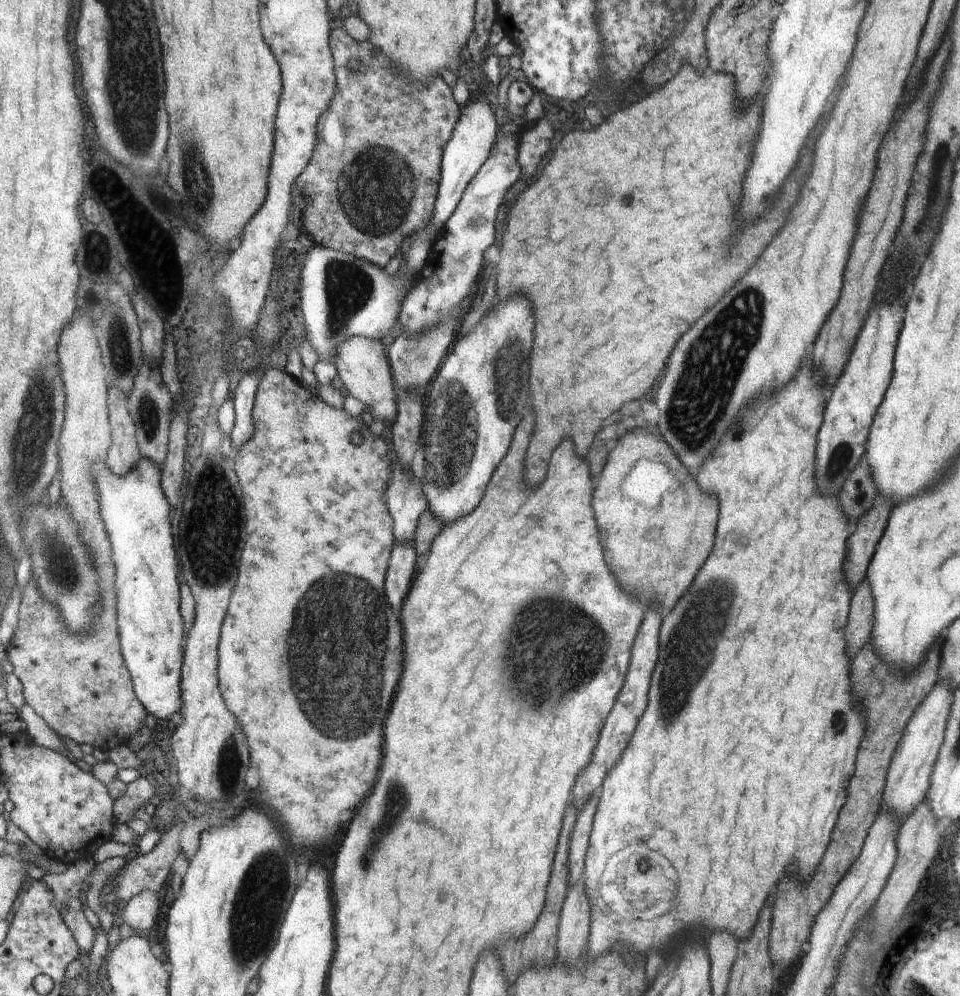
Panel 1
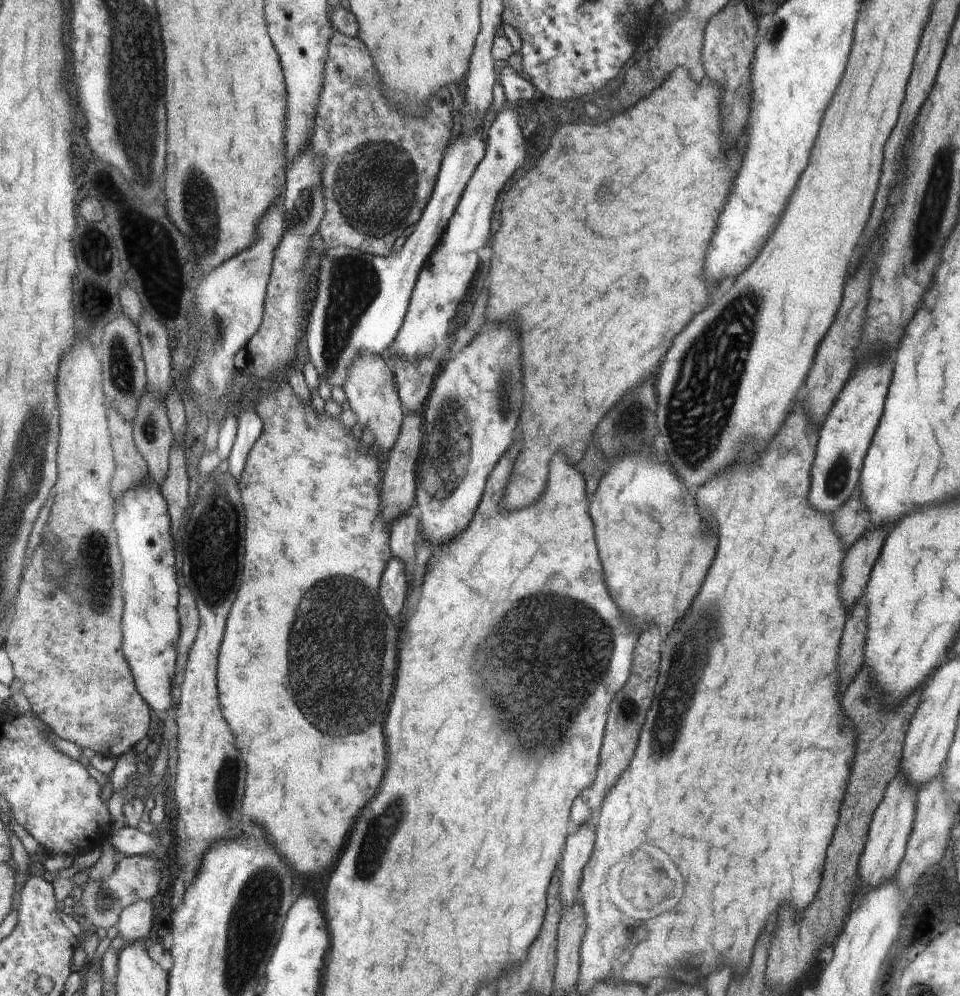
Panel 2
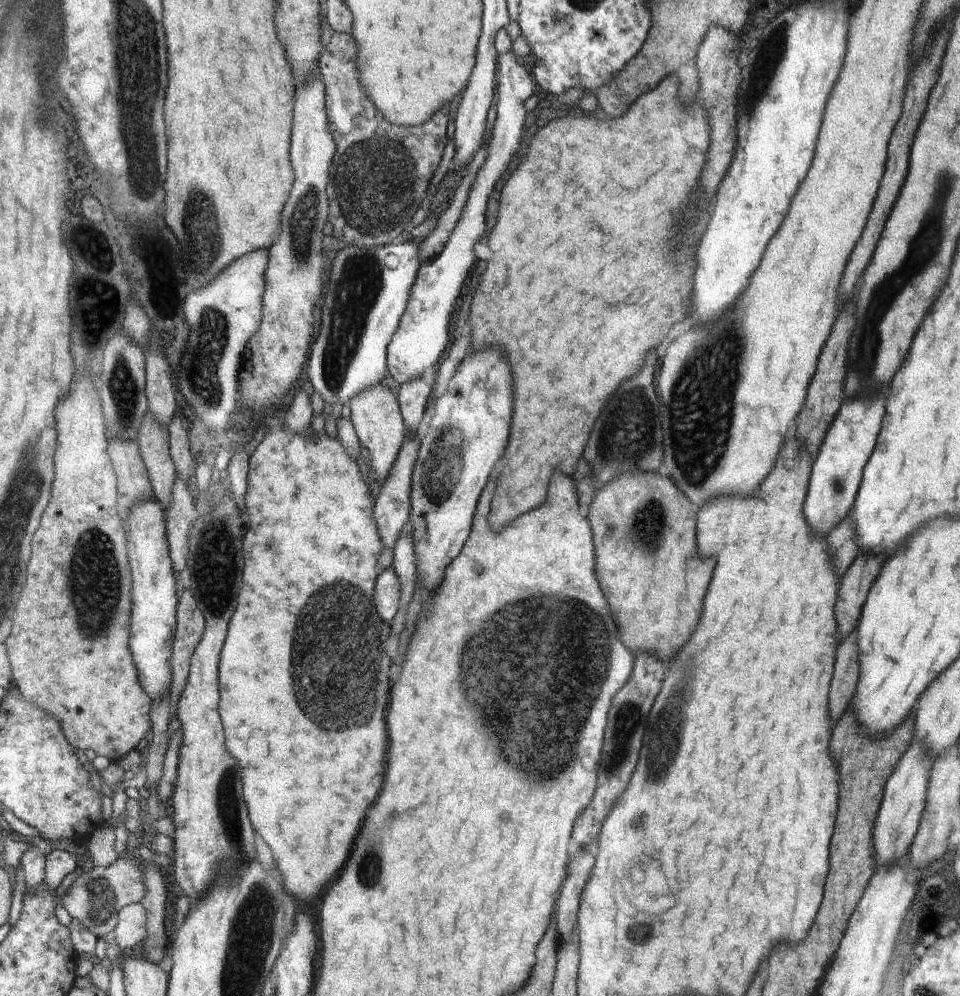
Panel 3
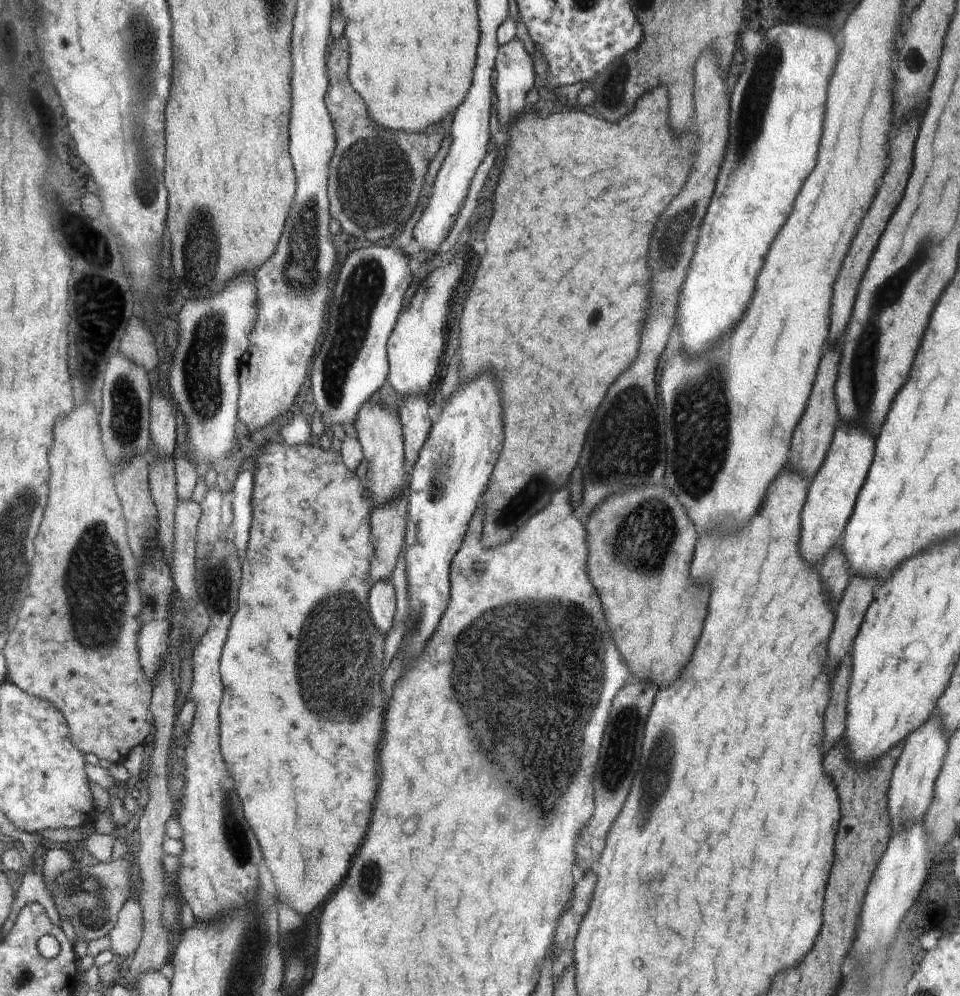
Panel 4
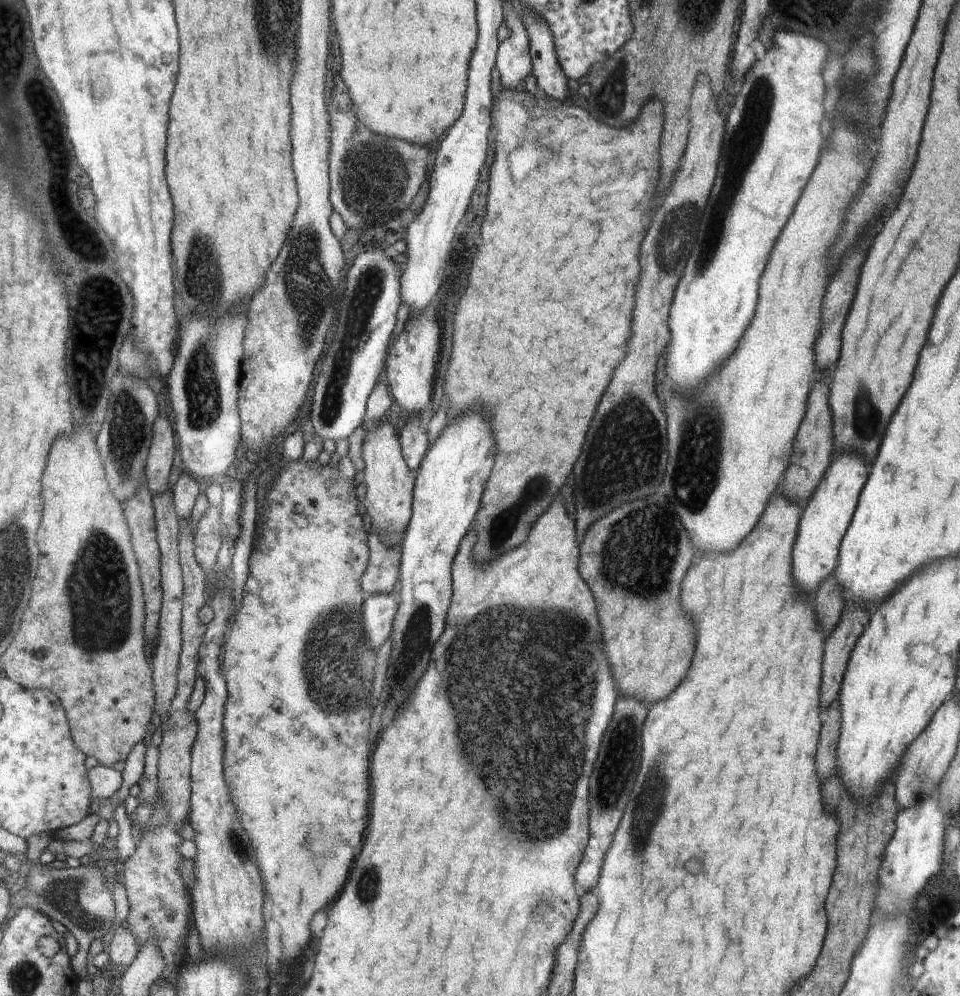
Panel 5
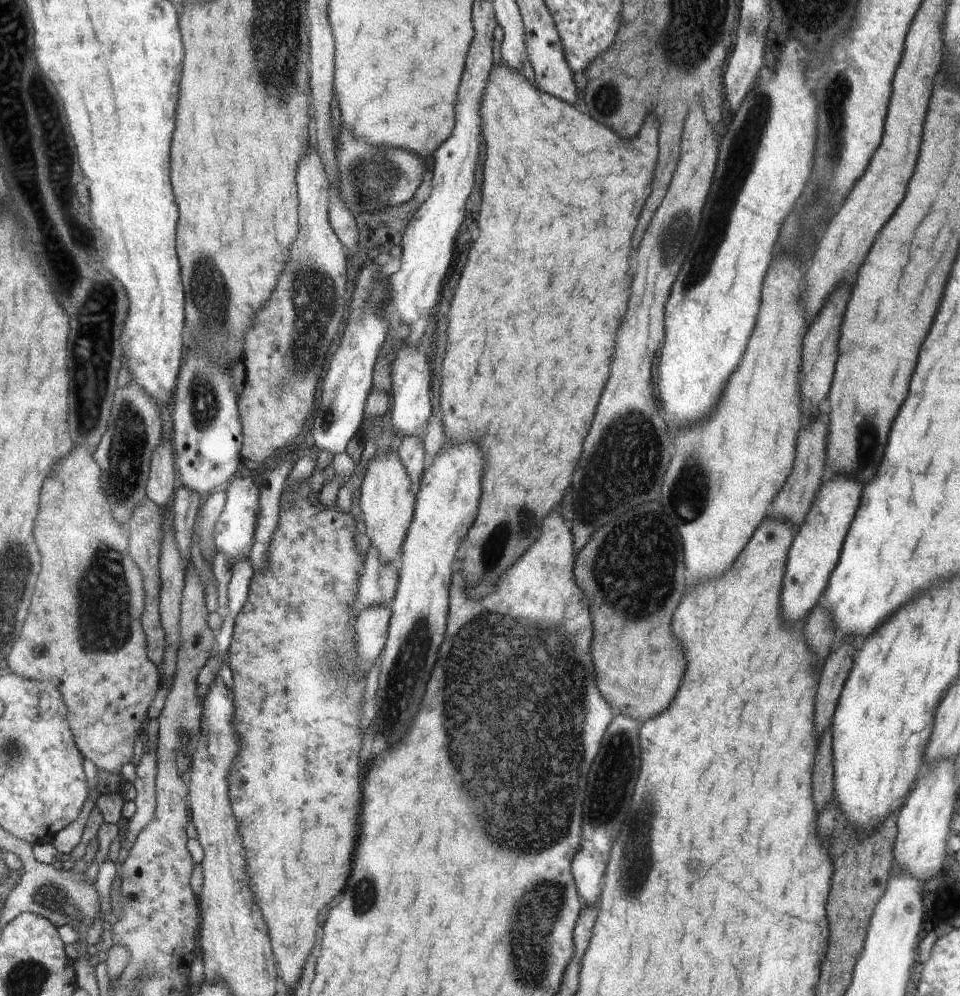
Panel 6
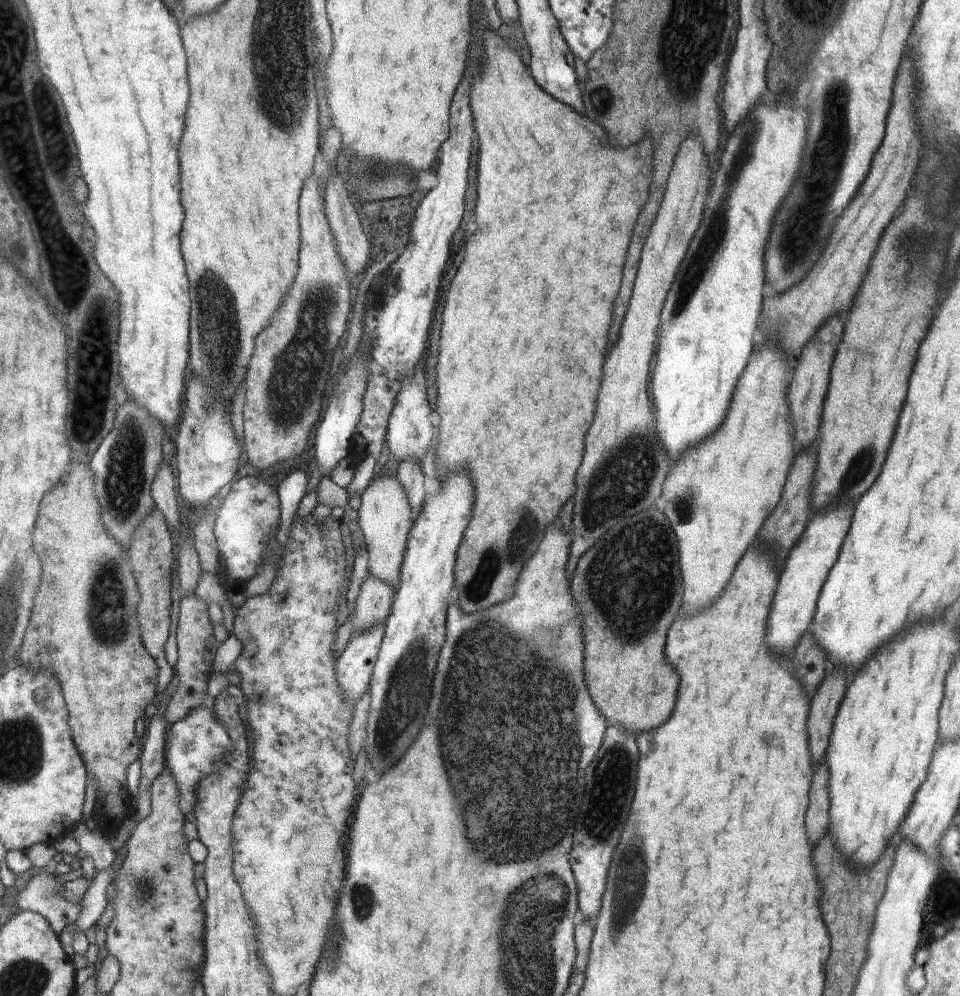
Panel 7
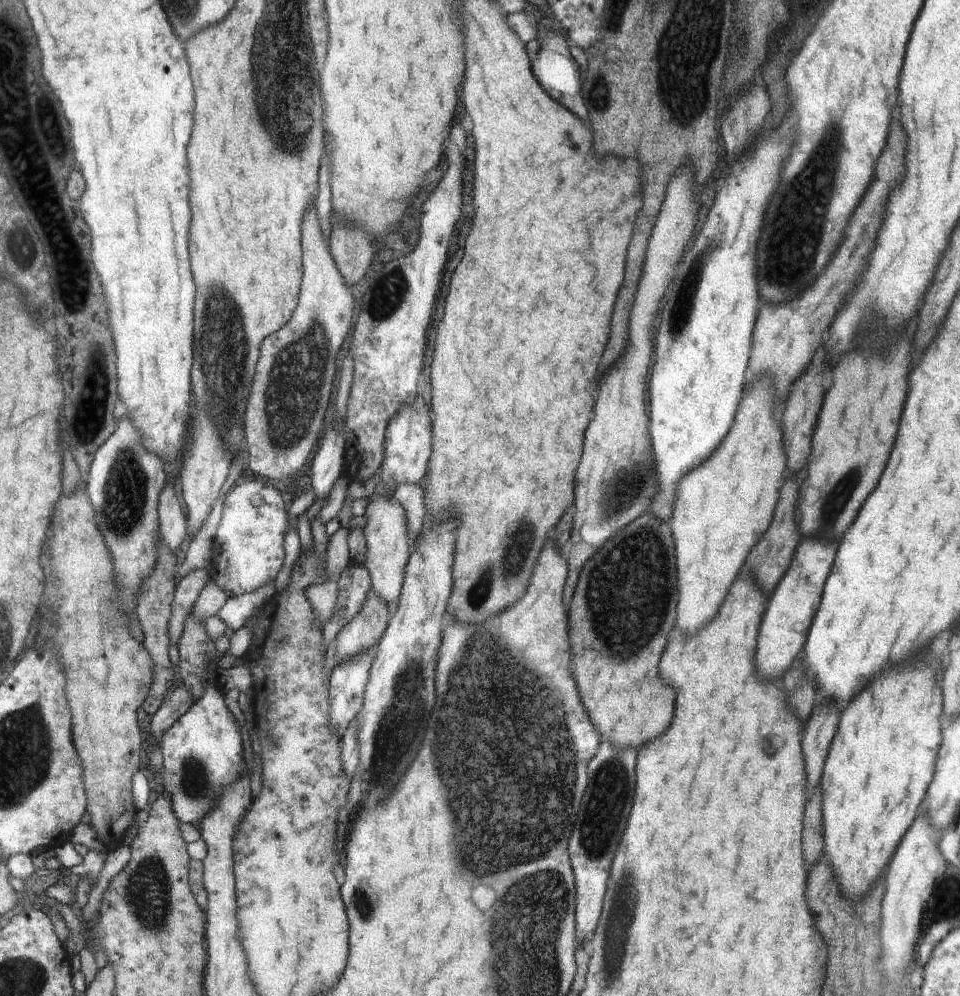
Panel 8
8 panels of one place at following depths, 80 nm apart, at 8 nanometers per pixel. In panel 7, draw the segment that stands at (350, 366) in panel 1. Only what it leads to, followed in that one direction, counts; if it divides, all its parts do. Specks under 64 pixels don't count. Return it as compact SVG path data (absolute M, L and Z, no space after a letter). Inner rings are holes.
M387 473L378 475L369 482L361 494L361 505L357 507L357 512L369 554L369 573L397 588L401 564L404 562L410 534L419 512L410 504L409 495L401 481Z

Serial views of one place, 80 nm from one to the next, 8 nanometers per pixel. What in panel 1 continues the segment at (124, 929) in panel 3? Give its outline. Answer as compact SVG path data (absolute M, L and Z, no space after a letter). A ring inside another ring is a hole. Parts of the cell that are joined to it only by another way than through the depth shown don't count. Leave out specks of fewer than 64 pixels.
M142 891L134 895L121 913L125 923L132 926L135 932L150 934L150 928L158 916L158 894Z

